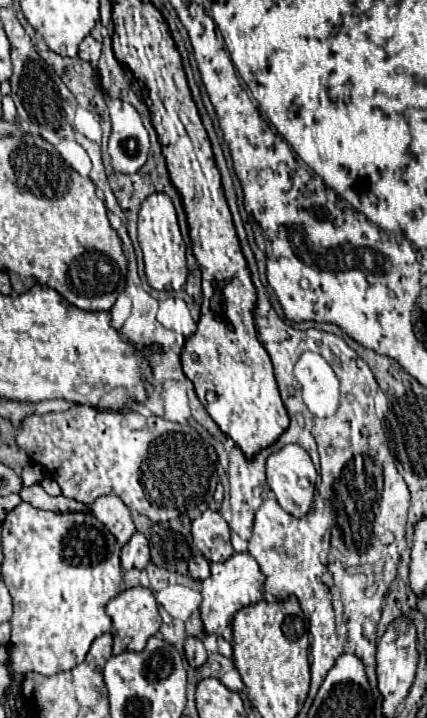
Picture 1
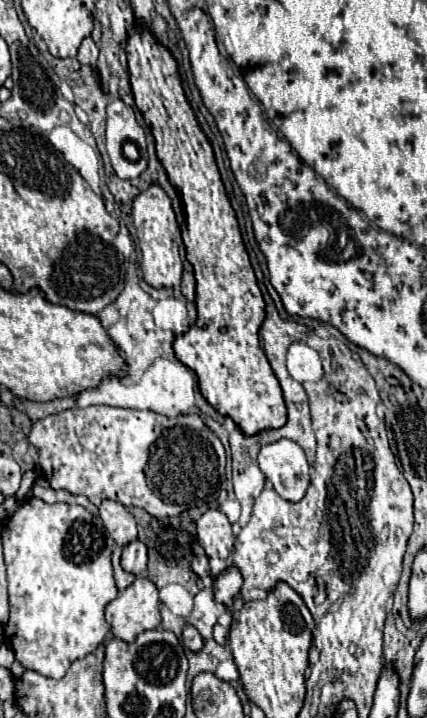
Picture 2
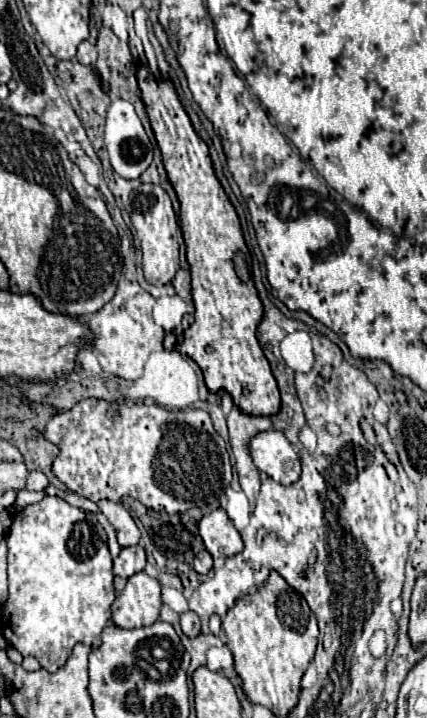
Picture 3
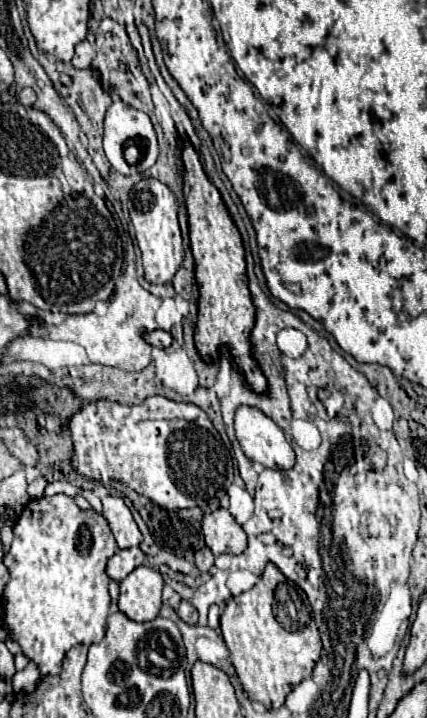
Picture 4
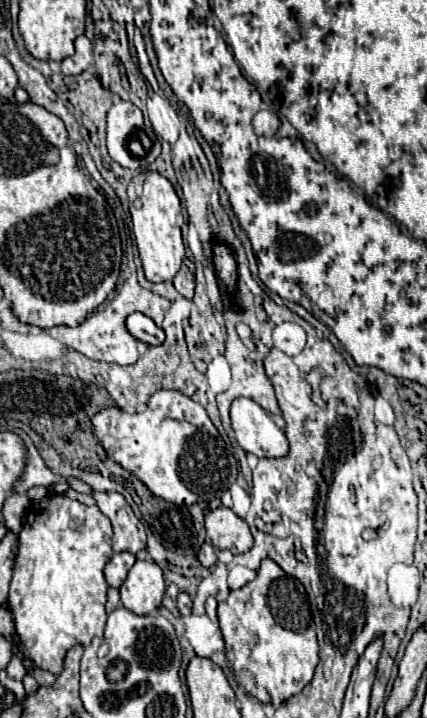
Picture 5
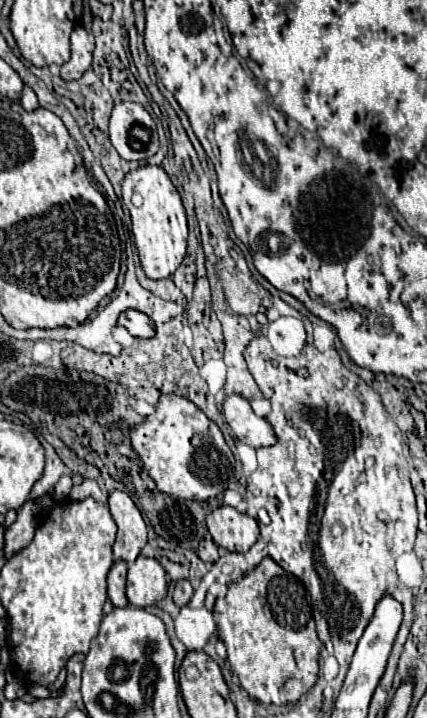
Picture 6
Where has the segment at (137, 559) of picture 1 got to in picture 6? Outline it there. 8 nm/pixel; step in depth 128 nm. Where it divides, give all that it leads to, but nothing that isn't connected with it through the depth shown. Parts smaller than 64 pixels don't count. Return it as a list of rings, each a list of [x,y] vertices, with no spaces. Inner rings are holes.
[[[116,560],[108,574],[108,598],[114,606],[126,606],[128,598],[124,594],[126,588],[126,568],[128,564],[124,560]]]

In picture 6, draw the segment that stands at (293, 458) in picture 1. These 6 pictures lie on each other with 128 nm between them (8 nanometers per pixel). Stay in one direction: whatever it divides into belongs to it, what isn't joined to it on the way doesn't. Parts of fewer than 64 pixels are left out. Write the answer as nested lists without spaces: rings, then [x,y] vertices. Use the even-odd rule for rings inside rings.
[[[228,396],[224,402],[224,418],[232,428],[234,436],[252,446],[252,448],[268,448],[278,442],[274,428],[266,418],[254,414],[248,400],[242,396]]]

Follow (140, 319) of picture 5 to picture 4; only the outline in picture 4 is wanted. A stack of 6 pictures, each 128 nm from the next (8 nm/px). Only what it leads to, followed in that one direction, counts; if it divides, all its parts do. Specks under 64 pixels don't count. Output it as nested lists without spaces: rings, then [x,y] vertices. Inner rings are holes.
[[[156,330],[156,332],[150,332],[148,334],[148,342],[152,346],[158,346],[158,348],[168,348],[172,344],[172,336],[170,332],[164,332],[164,330]]]

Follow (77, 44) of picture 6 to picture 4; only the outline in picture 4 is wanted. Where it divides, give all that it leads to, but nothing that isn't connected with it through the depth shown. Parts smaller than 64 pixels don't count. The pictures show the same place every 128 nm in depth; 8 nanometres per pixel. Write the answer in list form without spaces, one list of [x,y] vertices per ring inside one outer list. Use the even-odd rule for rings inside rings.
[[[82,40],[82,42],[76,46],[76,54],[74,54],[74,58],[72,58],[72,64],[74,64],[76,68],[88,68],[88,66],[92,64],[94,56],[96,56],[96,52],[94,52],[94,48],[88,44],[88,40]]]

